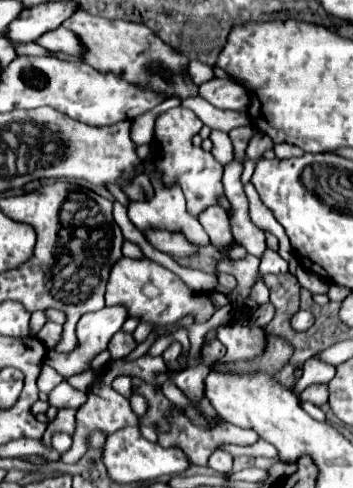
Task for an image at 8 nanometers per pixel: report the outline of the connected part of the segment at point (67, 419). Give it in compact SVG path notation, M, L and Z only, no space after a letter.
M62 408L58 410L58 416L54 422L50 422L50 426L44 432L44 444L50 446L50 436L52 432L68 432L72 434L75 430L75 414L76 410L72 408Z

